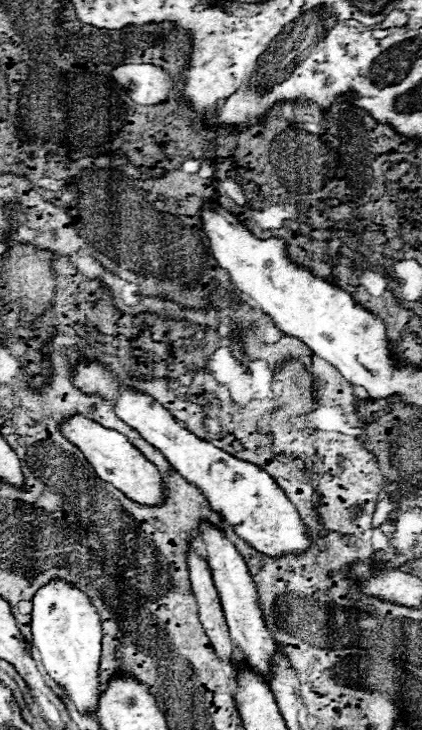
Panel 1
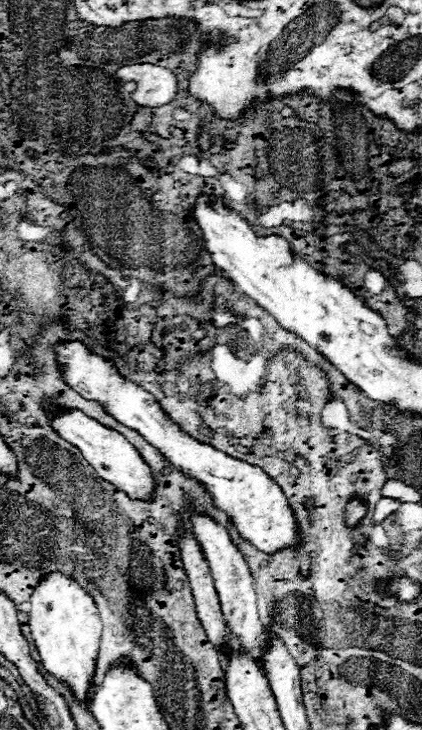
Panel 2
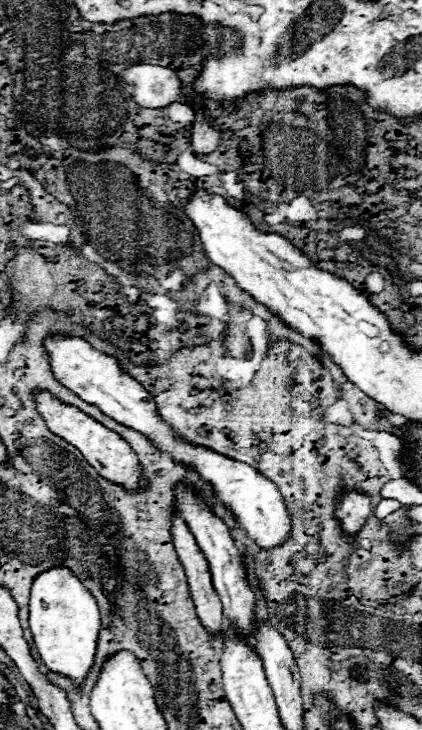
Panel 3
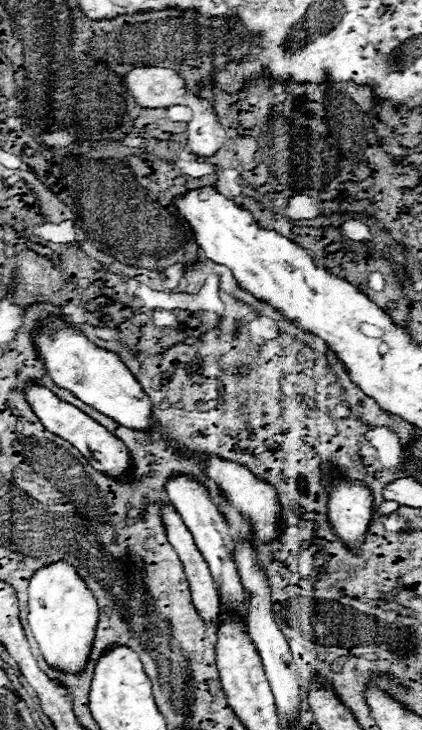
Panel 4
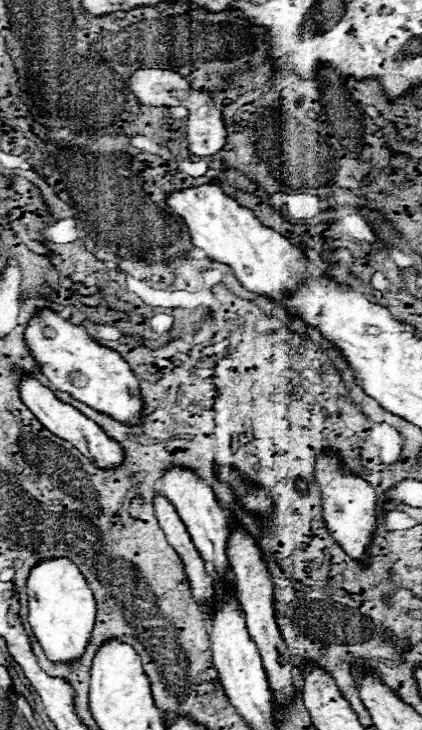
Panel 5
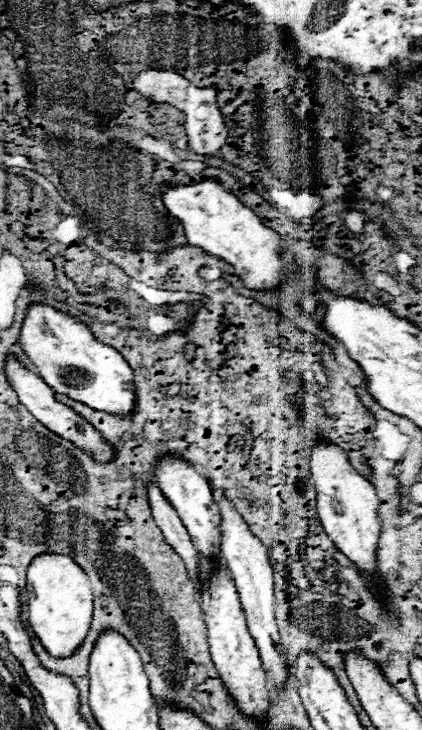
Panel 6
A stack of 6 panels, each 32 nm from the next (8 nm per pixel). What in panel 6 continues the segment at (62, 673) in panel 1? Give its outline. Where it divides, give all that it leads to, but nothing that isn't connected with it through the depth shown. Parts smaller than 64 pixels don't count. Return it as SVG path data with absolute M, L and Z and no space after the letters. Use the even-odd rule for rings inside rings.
M44 552L32 558L26 578L30 626L52 656L70 656L84 640L92 622L92 590L88 576L70 556Z

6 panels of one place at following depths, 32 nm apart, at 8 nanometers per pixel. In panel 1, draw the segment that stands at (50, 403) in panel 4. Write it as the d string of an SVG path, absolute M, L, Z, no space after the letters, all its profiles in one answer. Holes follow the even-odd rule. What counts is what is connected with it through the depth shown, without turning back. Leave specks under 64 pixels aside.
M82 414L64 418L58 430L66 440L70 440L82 450L84 458L92 464L92 468L104 482L110 482L112 486L122 490L130 500L136 500L142 504L156 504L162 498L162 480L158 470L120 432L104 428Z

